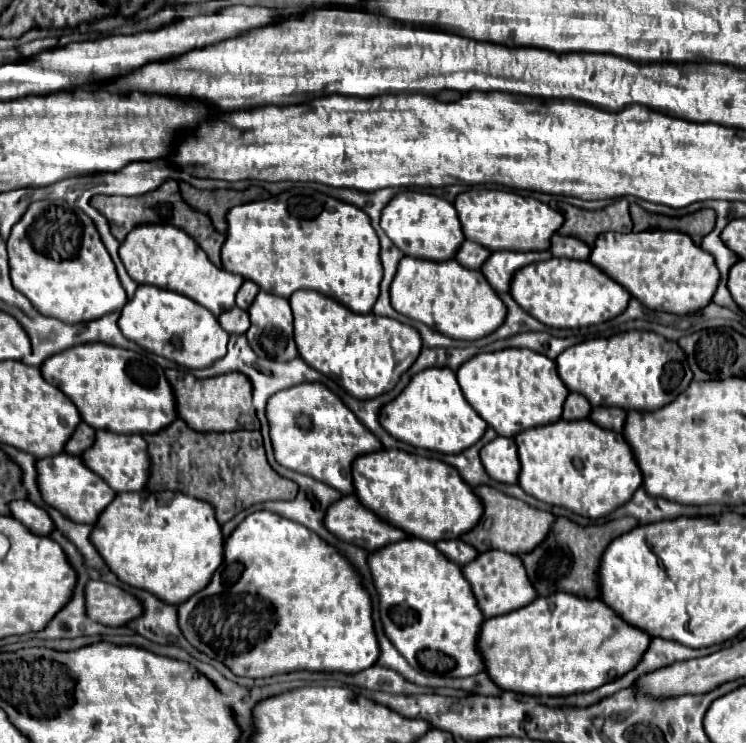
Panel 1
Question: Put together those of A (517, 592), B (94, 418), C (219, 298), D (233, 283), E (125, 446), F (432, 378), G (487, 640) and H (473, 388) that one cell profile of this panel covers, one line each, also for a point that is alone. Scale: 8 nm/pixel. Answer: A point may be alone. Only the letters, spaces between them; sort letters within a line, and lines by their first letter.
A
B
C D
E
F
G
H

